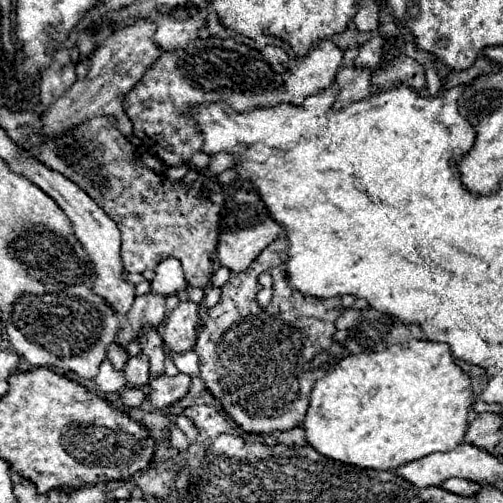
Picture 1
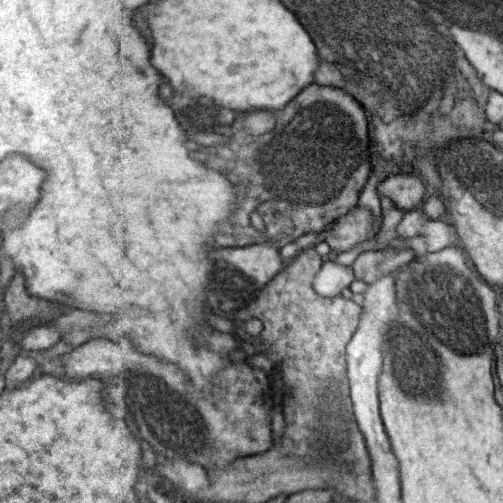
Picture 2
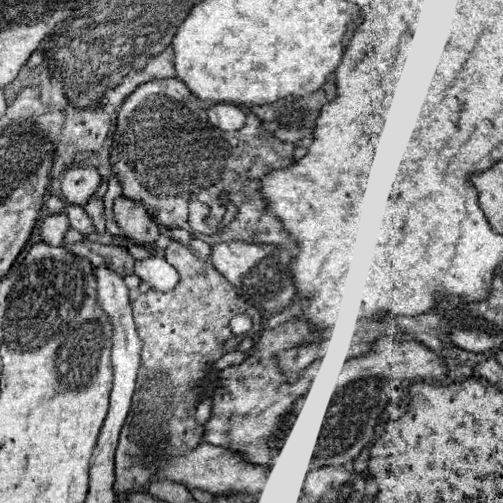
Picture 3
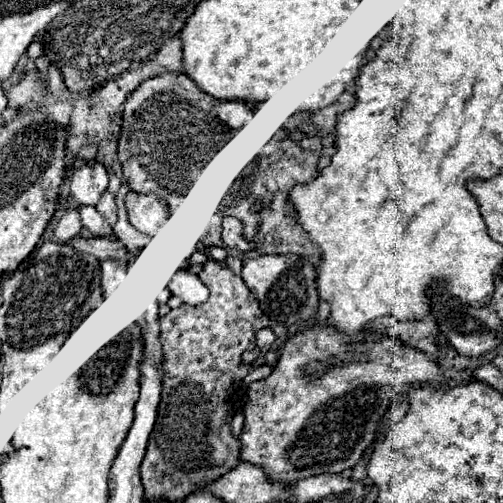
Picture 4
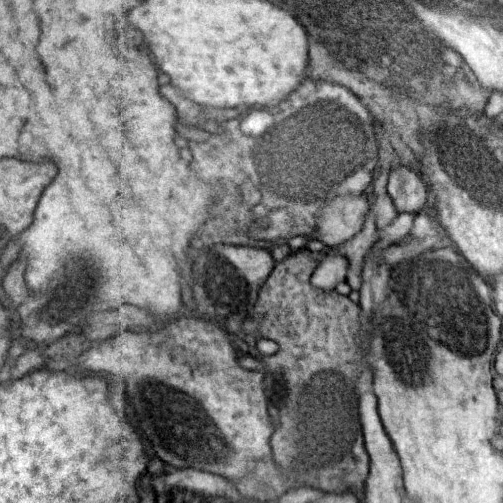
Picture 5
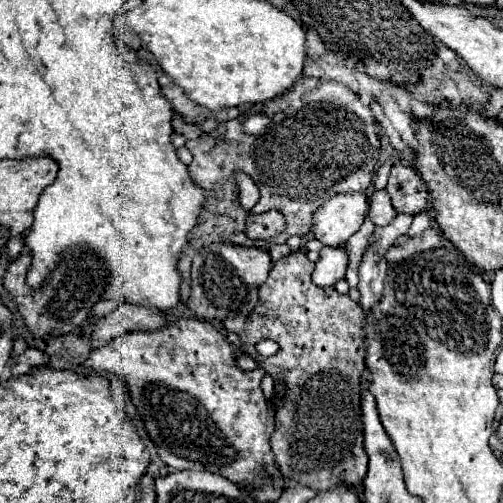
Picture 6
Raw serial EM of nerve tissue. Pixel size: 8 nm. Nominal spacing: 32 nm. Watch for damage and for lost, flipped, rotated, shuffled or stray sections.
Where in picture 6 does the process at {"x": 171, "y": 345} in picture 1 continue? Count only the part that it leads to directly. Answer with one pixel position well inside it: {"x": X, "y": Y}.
{"x": 333, "y": 224}

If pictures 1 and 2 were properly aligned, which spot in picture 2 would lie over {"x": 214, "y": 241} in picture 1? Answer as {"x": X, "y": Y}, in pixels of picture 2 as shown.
{"x": 275, "y": 282}

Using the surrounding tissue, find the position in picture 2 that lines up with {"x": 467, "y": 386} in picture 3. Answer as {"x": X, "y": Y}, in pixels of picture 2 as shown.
{"x": 48, "y": 382}

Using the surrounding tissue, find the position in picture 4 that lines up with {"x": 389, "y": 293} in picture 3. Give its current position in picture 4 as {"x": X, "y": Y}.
{"x": 392, "y": 300}

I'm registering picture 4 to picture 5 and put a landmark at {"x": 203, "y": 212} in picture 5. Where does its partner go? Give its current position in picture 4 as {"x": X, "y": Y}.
{"x": 309, "y": 220}

